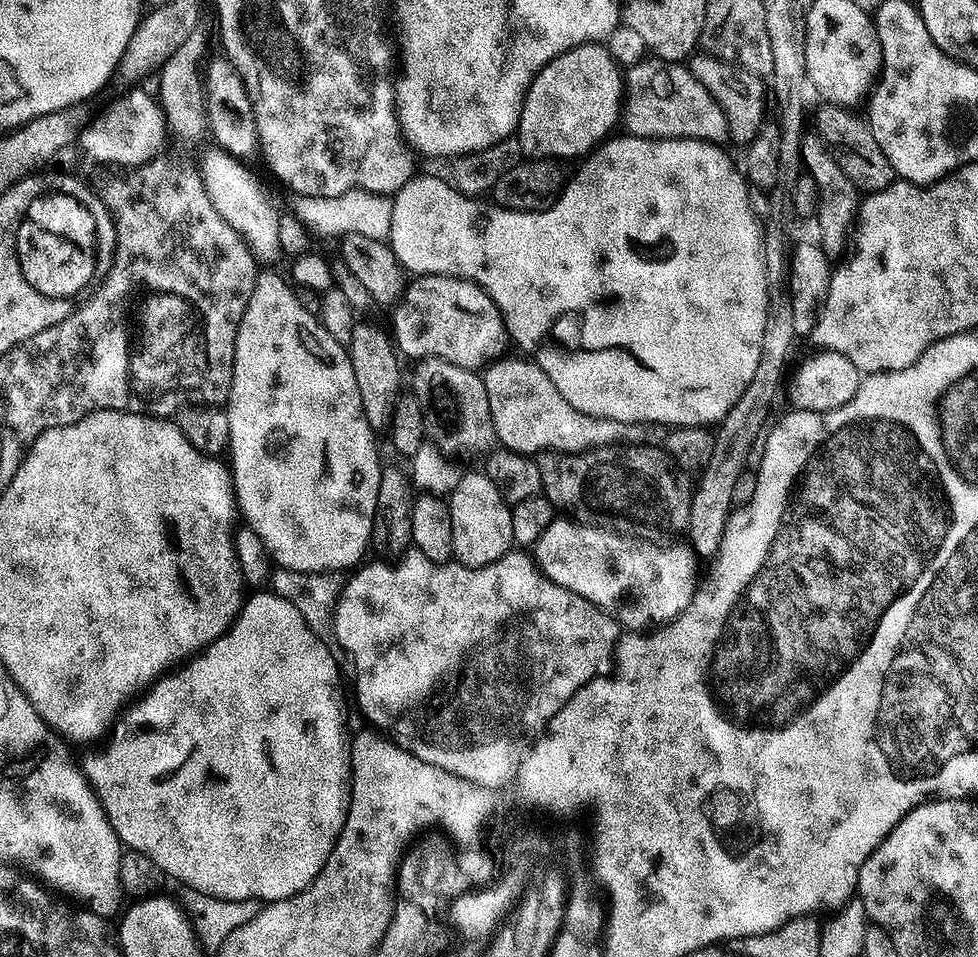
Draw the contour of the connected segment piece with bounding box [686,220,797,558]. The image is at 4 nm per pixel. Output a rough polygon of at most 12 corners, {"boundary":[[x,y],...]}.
{"boundary":[[793,222],[765,237],[758,367],[719,421],[686,534],[714,556],[734,484],[767,425],[794,330]]}

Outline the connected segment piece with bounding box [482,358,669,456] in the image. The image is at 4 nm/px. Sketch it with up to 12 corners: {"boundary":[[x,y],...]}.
{"boundary":[[528,358],[483,369],[497,441],[547,450],[641,444],[658,422],[574,410]]}

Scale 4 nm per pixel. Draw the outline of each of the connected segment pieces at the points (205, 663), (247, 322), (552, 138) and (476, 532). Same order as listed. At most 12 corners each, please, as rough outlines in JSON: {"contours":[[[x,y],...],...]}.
{"contours":[[[272,590],[82,760],[125,849],[289,900],[352,797],[340,668]],[[284,276],[236,335],[227,451],[281,569],[355,569],[382,471],[347,347]],[[600,42],[551,60],[514,133],[567,162],[609,139],[626,84]],[[488,473],[447,497],[452,554],[481,568],[514,548],[512,510]]]}

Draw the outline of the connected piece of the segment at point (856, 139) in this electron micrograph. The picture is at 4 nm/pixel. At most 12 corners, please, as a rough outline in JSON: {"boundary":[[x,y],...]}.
{"boundary":[[824,102],[817,137],[864,194],[897,179],[867,119]]}

